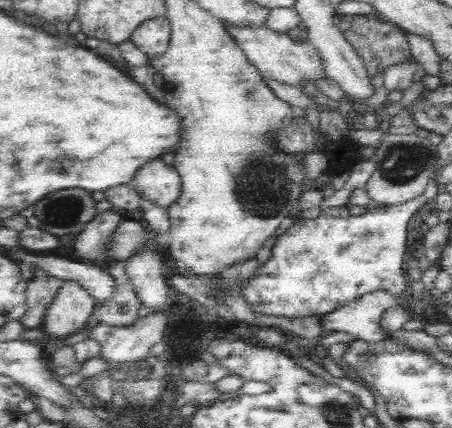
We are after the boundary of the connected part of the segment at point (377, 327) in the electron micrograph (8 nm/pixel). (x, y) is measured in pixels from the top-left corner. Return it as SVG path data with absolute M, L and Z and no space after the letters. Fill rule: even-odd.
M372 290L362 298L345 304L342 308L320 317L326 333L346 332L352 338L364 340L370 345L384 341L387 330L381 328L382 312L398 305L398 297L387 290Z

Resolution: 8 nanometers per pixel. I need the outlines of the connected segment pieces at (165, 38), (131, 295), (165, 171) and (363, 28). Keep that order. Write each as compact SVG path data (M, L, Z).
M152 18L142 22L129 40L149 58L164 54L171 36L171 24L166 18Z
M115 260L106 264L104 269L116 281L116 288L106 302L95 307L92 316L86 322L85 330L90 330L97 324L128 326L140 318L138 316L139 298L125 271L125 261Z
M150 160L134 176L136 191L145 203L156 202L166 209L180 194L180 175L172 164Z
M375 14L360 15L335 15L333 20L335 25L342 31L344 38L354 47L358 56L362 59L369 76L382 73L389 66L399 62L413 59L411 48L409 47L409 33L404 29L389 23Z

